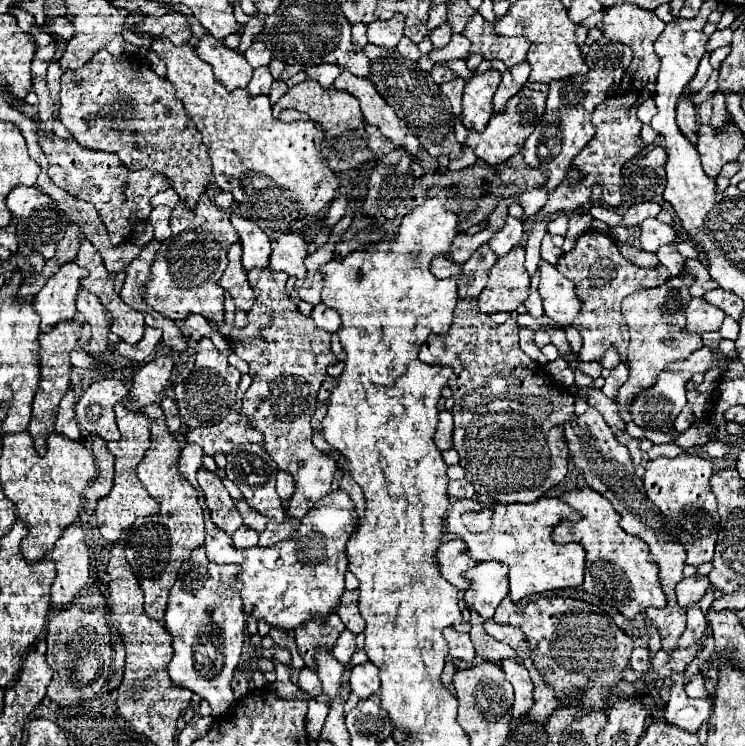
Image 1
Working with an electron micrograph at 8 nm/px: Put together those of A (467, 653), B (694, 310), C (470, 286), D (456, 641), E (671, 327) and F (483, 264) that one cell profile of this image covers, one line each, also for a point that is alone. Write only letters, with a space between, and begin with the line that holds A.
A D
B
C F
E

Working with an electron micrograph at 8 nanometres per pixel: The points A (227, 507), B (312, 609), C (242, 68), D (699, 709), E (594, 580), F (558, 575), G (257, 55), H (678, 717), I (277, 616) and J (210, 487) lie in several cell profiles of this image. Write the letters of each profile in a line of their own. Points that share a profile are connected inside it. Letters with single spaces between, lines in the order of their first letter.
A J
B I
C
D H
E
F
G

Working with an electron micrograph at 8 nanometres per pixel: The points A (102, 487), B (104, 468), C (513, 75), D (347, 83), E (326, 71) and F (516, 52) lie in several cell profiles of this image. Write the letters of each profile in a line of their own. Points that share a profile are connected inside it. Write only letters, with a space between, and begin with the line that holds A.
A B
C
D
E
F

